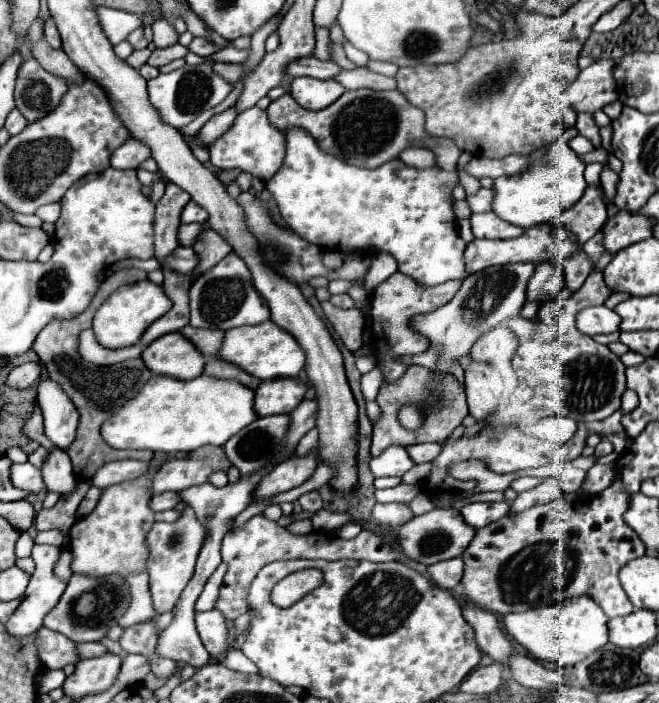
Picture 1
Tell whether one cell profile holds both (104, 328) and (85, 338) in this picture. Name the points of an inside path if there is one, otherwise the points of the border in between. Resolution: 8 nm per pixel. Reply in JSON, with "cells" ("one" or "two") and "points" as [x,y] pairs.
{"cells":"two","points":[[92,329],[97,342],[111,350],[140,344]]}

